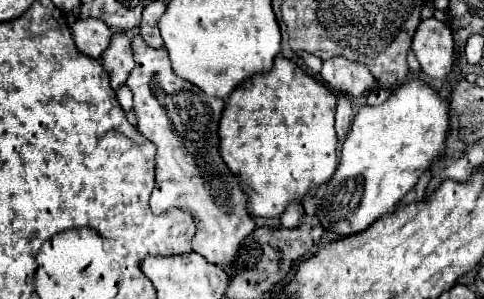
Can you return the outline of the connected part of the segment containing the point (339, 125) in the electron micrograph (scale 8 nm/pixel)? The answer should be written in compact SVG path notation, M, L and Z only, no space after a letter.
M339 95L335 114L335 130L339 139L345 139L351 127L351 101Z

